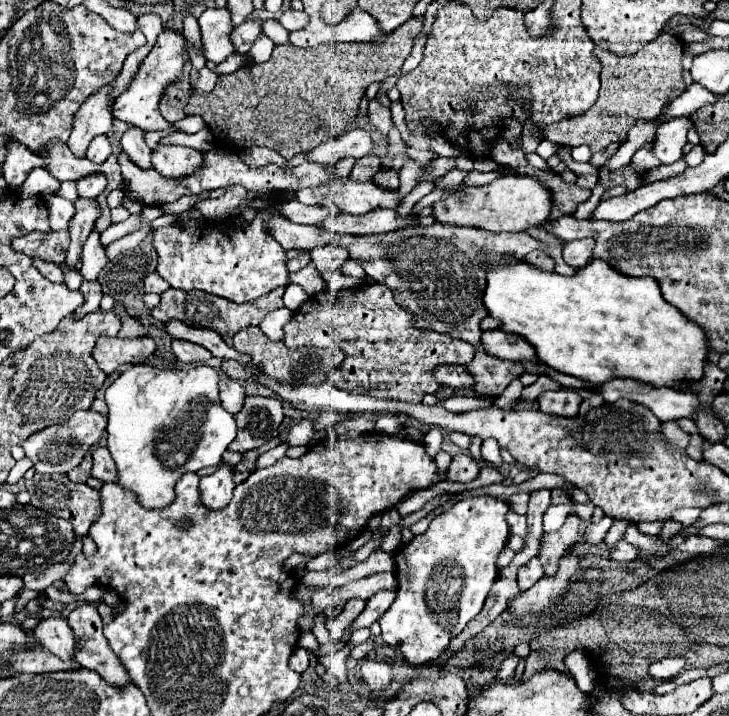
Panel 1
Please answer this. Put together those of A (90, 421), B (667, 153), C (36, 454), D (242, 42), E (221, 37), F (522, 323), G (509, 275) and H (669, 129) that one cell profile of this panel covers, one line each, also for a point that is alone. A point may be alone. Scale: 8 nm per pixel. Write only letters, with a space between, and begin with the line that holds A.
A C
B H
D
E
F G

